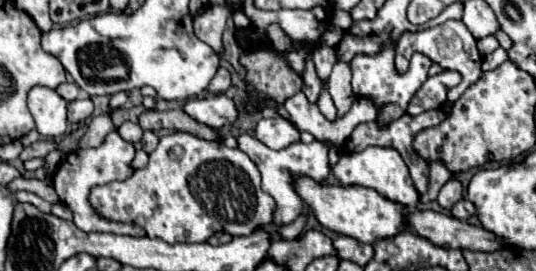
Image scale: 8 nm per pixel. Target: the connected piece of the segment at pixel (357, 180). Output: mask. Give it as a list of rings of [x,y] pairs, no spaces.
[[[366,148],[358,154],[342,154],[338,164],[332,168],[334,176],[340,180],[342,186],[366,186],[380,192],[384,198],[390,198],[394,202],[406,204],[408,208],[414,208],[418,204],[418,192],[414,190],[414,184],[410,182],[410,174],[406,170],[406,164],[402,162],[400,154],[390,148]]]

